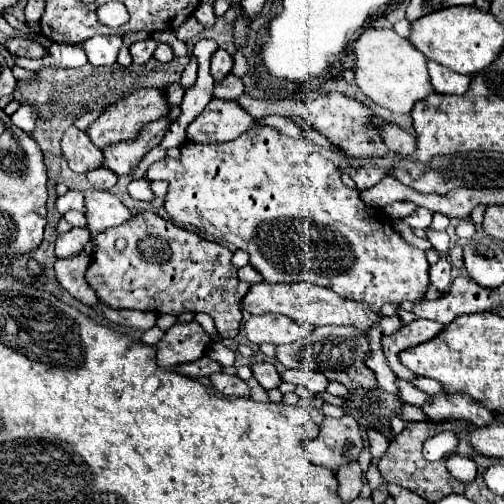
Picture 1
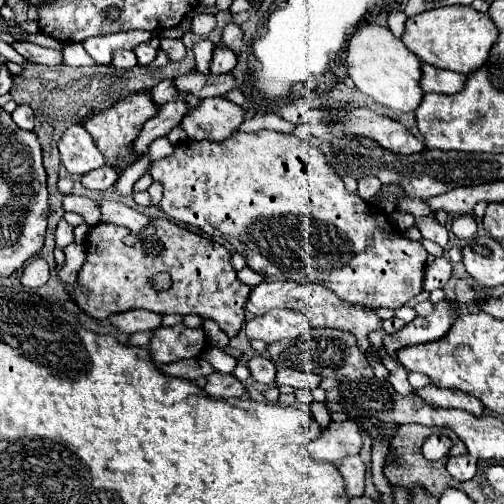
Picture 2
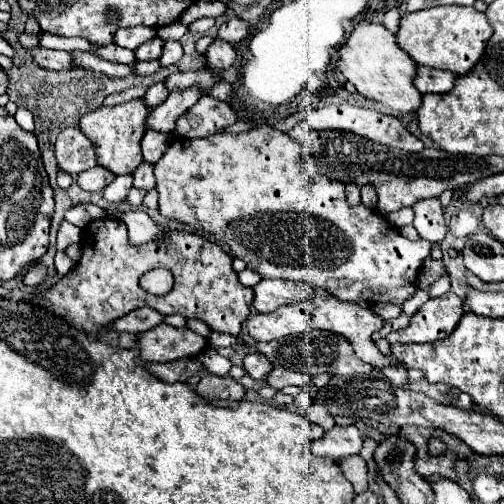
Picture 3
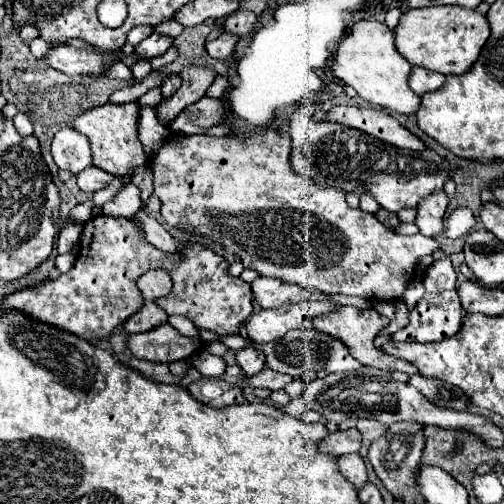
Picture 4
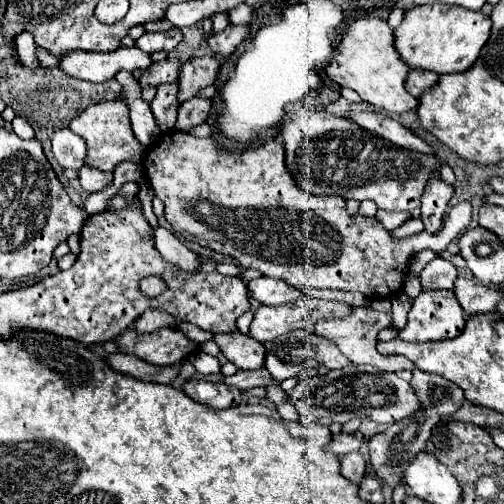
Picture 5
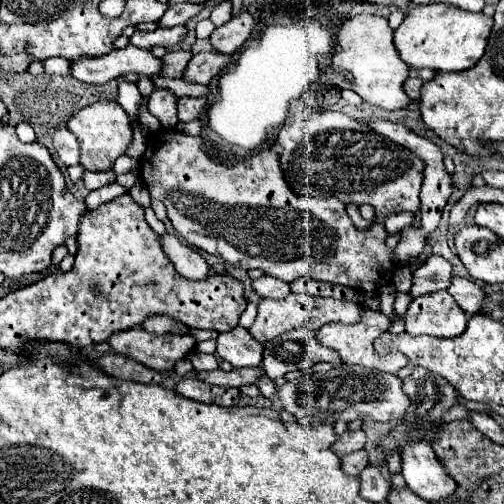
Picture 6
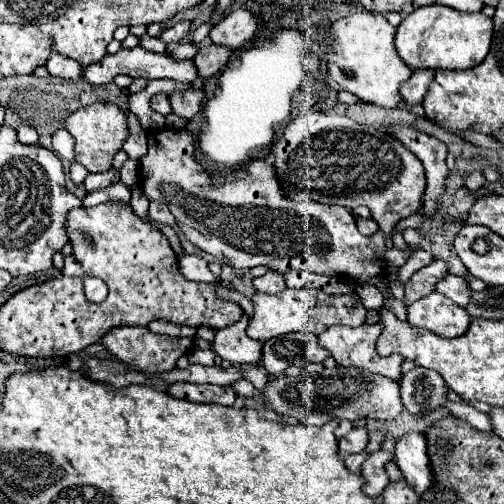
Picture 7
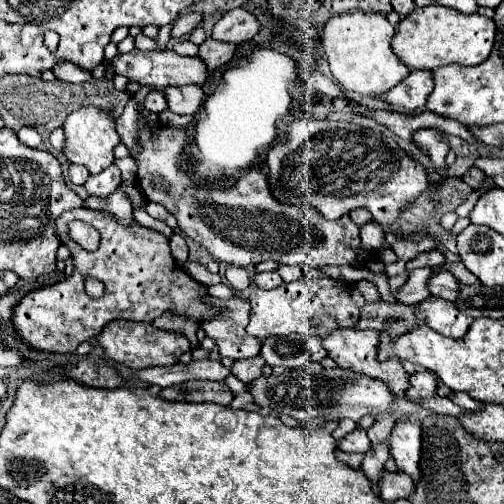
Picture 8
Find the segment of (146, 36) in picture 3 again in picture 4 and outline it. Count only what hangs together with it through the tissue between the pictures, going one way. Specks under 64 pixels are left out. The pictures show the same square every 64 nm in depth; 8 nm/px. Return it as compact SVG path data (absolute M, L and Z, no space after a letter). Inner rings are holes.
M134 26L134 28L128 32L126 42L132 44L132 46L136 46L140 40L144 40L144 36L150 36L150 34L152 34L152 28L148 28L148 26Z

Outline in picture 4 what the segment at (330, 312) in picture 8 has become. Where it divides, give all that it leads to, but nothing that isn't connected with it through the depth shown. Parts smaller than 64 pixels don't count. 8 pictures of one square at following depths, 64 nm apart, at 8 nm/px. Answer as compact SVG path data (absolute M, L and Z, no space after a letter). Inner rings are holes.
M304 300L298 304L286 304L274 310L260 310L246 322L248 336L252 342L264 344L284 336L288 330L312 328L316 316L330 314L334 304L330 300Z

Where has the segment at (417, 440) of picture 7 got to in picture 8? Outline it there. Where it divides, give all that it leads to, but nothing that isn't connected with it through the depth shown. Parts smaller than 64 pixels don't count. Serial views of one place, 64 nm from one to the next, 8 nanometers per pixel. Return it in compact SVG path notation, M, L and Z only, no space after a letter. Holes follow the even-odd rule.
M400 422L394 424L390 436L388 436L390 452L392 458L396 460L398 468L402 472L408 472L412 480L420 480L420 448L422 448L422 436L420 436L420 426L410 424L410 422Z

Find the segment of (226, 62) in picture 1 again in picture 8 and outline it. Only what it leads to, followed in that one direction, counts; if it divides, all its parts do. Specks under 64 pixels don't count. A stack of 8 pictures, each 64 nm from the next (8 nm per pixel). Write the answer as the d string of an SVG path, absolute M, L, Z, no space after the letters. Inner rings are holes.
M234 8L226 12L212 30L212 38L232 42L232 44L242 44L252 40L260 32L260 24L254 14L250 14L244 8Z

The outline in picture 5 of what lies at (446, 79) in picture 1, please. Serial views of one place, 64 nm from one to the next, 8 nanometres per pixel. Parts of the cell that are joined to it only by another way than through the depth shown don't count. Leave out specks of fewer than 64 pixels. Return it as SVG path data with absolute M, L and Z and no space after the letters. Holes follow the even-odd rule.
M410 70L408 78L406 78L406 90L412 96L420 98L424 88L430 88L432 84L436 84L436 80L438 80L436 72L430 72L430 70Z

